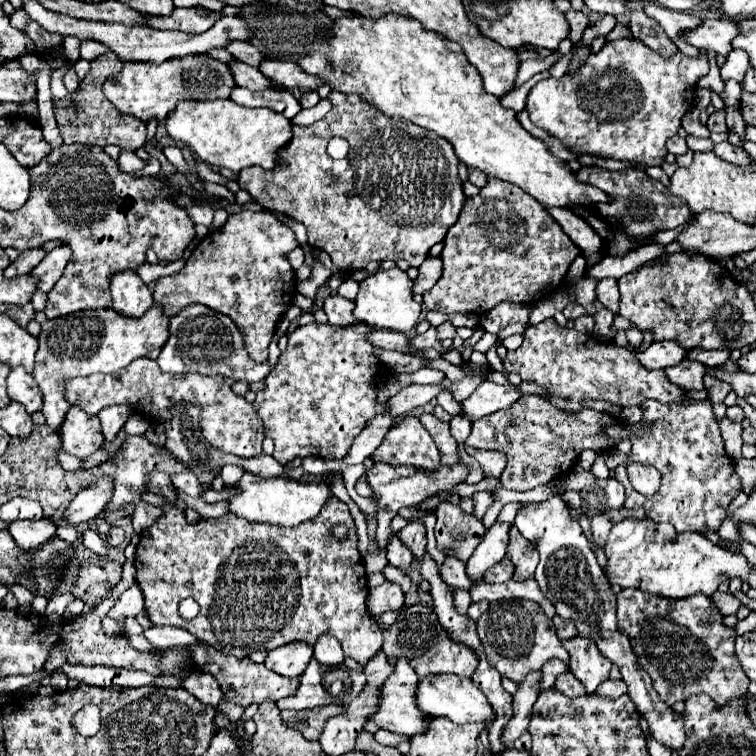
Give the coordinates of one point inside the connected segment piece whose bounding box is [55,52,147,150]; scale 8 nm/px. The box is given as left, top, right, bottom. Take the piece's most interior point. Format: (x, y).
(89, 119)

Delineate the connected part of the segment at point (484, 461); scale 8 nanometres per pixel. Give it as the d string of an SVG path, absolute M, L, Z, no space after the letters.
M465 446L465 452L471 454L481 464L485 478L501 476L501 468L505 468L505 456L501 456L501 452L487 452L487 450L477 450L477 448L469 448L469 446Z

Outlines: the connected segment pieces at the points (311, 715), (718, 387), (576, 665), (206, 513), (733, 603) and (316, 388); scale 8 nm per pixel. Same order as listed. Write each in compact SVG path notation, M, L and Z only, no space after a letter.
M329 704L329 706L317 706L313 710L301 710L301 712L285 710L281 712L281 718L287 722L287 726L299 730L307 740L317 740L319 734L323 732L325 722L339 714L343 714L343 708L337 704Z
M704 375L703 378L704 387L709 392L709 402L722 403L726 395L731 391L731 386L725 382L721 382L716 378Z
M577 636L571 640L563 640L563 646L571 656L571 672L577 680L583 682L587 694L593 694L601 682L609 680L611 662L601 656L593 640Z
M177 489L175 492L179 499L185 501L188 508L191 508L200 514L201 518L220 518L228 513L227 500L216 503L207 503L203 499L193 498Z
M715 592L715 596L711 600L717 604L721 614L725 614L725 616L736 615L739 606L741 606L741 602L733 594L729 594L729 592L725 592L725 594L723 592Z
M311 322L307 326L299 326L289 334L289 344L285 354L279 356L277 366L265 378L265 388L257 392L253 408L263 422L265 436L273 438L275 452L273 458L279 464L287 464L291 460L319 456L319 458L343 458L351 448L351 442L361 434L369 420L377 414L389 412L389 402L377 402L377 394L381 390L381 382L385 382L385 374L381 374L383 366L379 356L373 354L375 346L369 342L371 328L369 324L351 324L345 328L333 328L329 324Z

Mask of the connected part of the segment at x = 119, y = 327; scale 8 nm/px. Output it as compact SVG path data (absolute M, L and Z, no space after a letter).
M153 304L153 308L139 320L129 320L127 316L117 316L111 308L101 310L81 310L69 316L45 320L39 334L39 350L35 356L33 378L43 394L43 414L47 424L55 430L61 426L69 402L65 400L65 384L77 376L91 374L113 374L133 360L147 356L151 350L161 348L169 338L169 318Z

